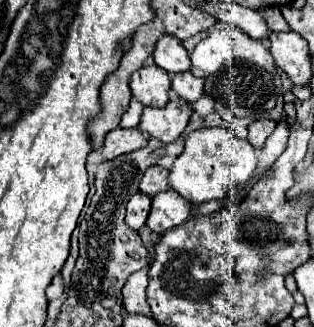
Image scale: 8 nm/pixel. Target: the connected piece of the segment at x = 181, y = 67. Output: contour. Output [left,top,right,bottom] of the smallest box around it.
[154,36,192,74]

